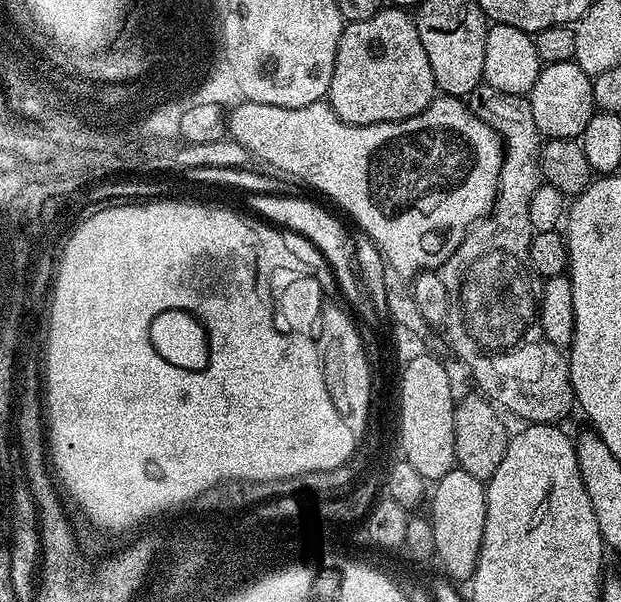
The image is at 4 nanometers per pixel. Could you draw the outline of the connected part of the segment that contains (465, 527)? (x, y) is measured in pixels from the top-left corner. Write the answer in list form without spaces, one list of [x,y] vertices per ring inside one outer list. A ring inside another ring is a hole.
[[[461,469],[452,470],[448,472],[448,474],[444,476],[444,478],[437,480],[437,482],[433,484],[432,494],[429,496],[428,499],[428,507],[429,507],[429,503],[430,503],[430,512],[428,512],[428,515],[434,524],[434,532],[436,533],[437,562],[439,561],[442,562],[442,567],[444,570],[446,570],[443,572],[445,572],[445,574],[449,576],[450,579],[454,581],[460,581],[460,579],[462,579],[462,581],[470,580],[470,578],[474,576],[474,570],[476,569],[476,561],[480,557],[480,545],[484,541],[484,517],[486,516],[486,489],[483,480],[477,479],[476,477],[472,477],[471,475],[468,474],[468,472],[463,471]]]

